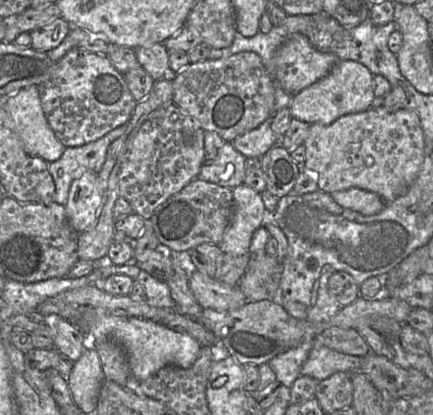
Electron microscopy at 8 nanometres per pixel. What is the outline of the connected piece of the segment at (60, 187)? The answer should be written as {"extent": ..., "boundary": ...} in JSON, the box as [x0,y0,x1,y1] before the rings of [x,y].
{"extent":[48,122,127,205],"boundary":[[[127,122],[109,131],[101,138],[81,146],[66,147],[62,156],[48,164],[55,183],[53,202],[65,205],[72,182],[85,171],[98,173],[106,158],[109,145],[124,134]]]}

